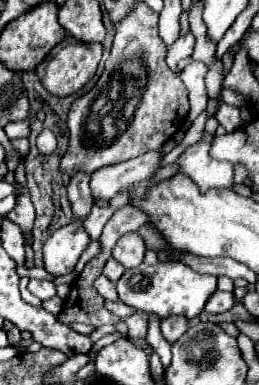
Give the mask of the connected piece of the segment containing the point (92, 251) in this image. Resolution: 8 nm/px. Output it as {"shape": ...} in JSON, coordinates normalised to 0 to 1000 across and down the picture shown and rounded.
{"shape":[[[347,629],[347,634],[340,634],[340,644],[332,644],[332,655],[309,665],[309,675],[301,675],[301,686],[293,686],[293,696],[286,696],[286,701],[293,701],[293,706],[309,706],[309,701],[340,686],[340,675],[347,675],[347,670],[378,665],[378,655],[386,655],[386,634],[378,634],[378,629]]]}

